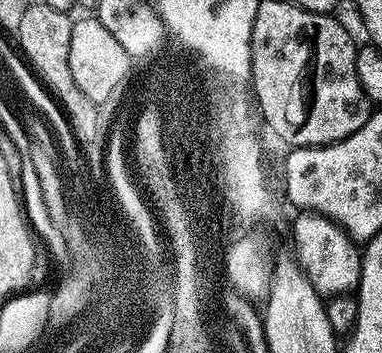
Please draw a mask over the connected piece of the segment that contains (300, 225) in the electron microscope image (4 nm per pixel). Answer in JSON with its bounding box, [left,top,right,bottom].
[295,211,363,299]

